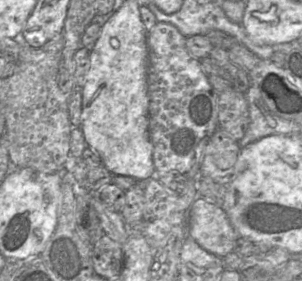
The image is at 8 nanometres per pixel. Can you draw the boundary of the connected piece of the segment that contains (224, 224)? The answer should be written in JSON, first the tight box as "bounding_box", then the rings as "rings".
{"bounding_box":[188,196,239,258],"rings":[[[198,196],[188,211],[188,220],[189,235],[203,249],[220,258],[234,251],[239,236],[222,207]]]}

